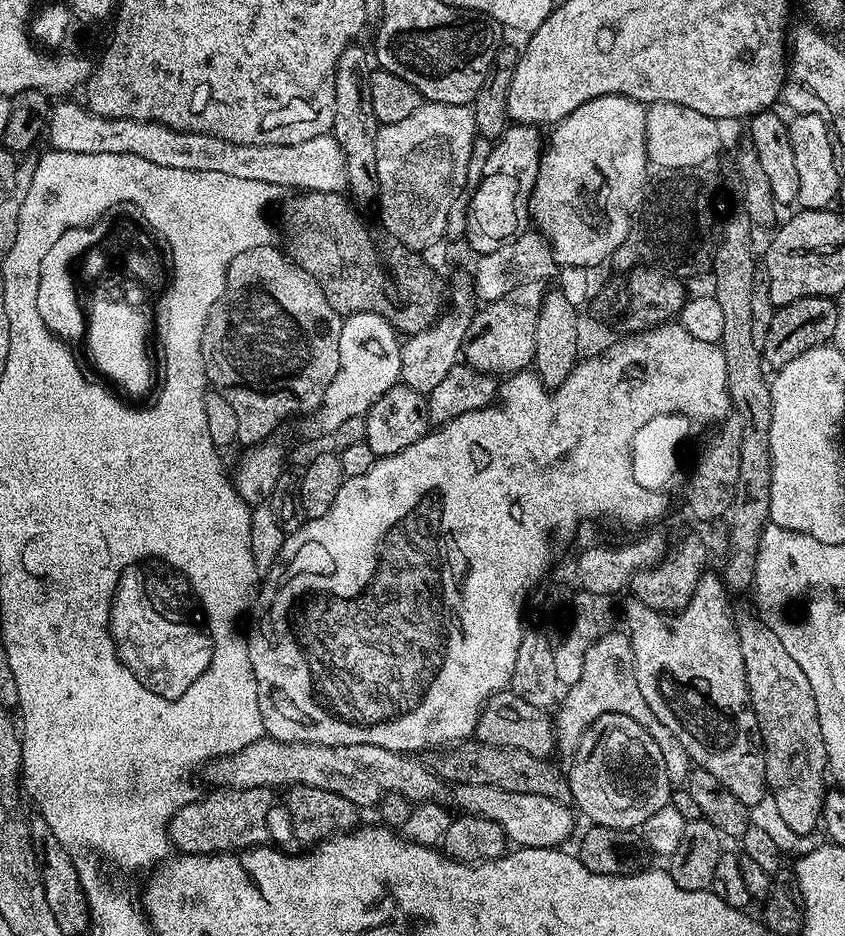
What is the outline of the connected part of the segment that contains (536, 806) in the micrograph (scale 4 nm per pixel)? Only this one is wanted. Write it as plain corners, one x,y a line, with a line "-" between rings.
457,784
451,789
452,800
460,807
459,811
473,816
485,816
498,826
502,826
504,835
513,845
522,848
554,848
563,845
563,840
572,832
573,809
554,798
544,798
542,794
520,794
498,786
478,786
477,784

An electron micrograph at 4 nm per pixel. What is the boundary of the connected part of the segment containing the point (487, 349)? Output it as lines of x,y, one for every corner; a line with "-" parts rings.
541,281
525,282
502,298
485,303
481,312
469,319
462,349
463,363
497,378
531,369
535,358
535,331
545,293

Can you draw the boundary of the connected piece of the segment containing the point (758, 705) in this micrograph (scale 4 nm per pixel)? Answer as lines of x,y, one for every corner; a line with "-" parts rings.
763,619
740,620
738,624
738,638
742,646
742,658
746,662
748,675
748,689
752,699
752,709
758,718
760,733
764,739
764,757
766,758
766,778
770,800
776,803
776,812
780,820
792,832
817,831
821,823
822,802
826,791
824,772
829,771
826,742
822,738
822,726
818,722
818,706
814,702
814,690
810,688
810,678
790,658
790,650
782,646
782,638
774,634
770,625

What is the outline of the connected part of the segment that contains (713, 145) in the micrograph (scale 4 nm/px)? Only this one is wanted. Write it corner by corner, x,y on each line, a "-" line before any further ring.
658,102
647,105
646,150
649,165
660,170
674,168
698,168
707,165
708,159
720,148
721,125
690,106
678,106
678,102

